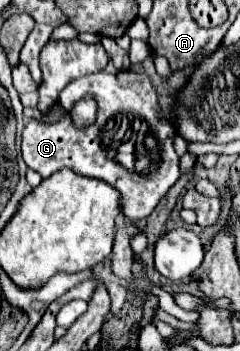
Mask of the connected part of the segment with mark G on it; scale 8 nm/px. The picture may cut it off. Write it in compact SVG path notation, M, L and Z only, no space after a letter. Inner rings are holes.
M136 70L88 74L70 82L56 104L64 110L56 122L40 124L32 118L22 132L22 156L28 168L40 172L42 178L50 178L66 166L82 176L104 180L122 194L122 214L126 218L136 222L150 216L180 178L180 156L174 150L176 130L162 118L158 94L150 78ZM82 96L94 96L98 104L96 122L86 126L86 130L78 130L72 122L72 106ZM126 138L140 138L144 148L144 152L136 152L134 144L130 166L120 162L120 146L126 144Z

